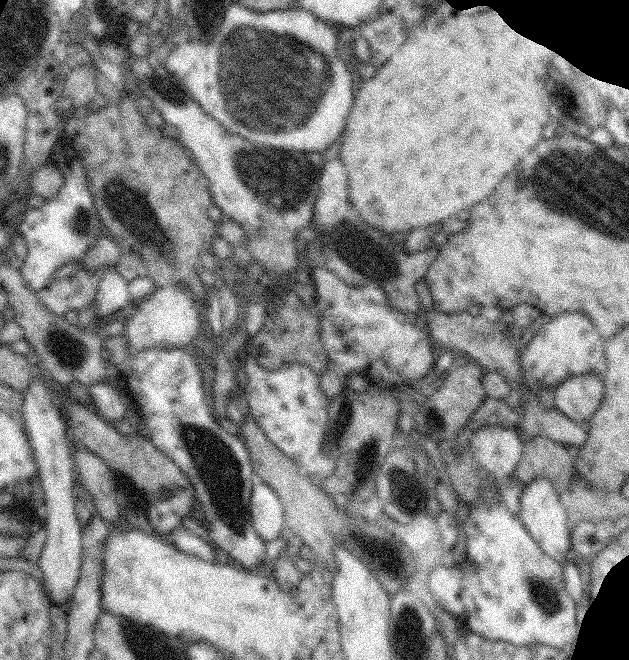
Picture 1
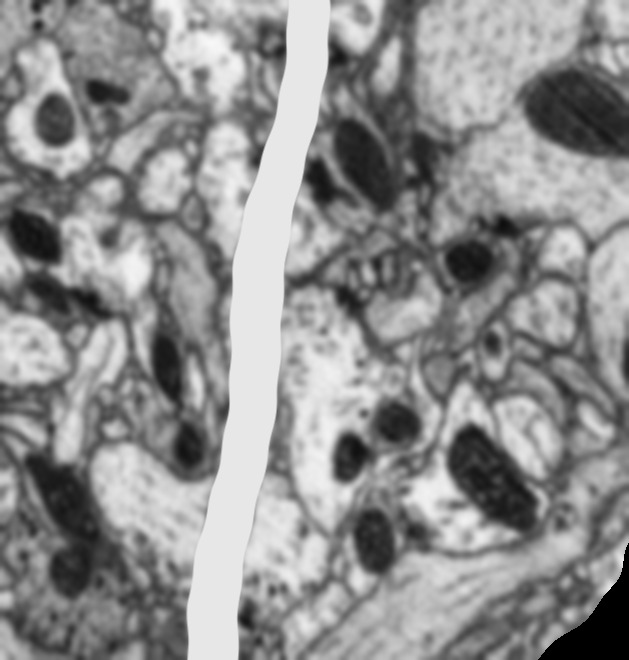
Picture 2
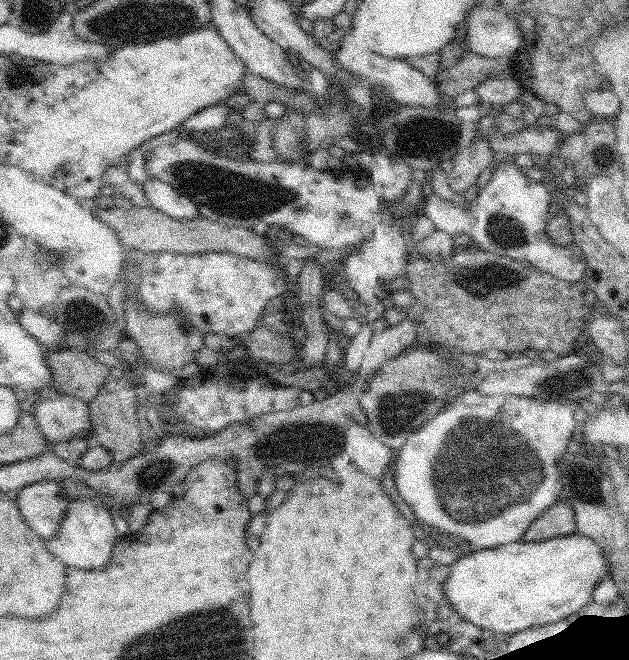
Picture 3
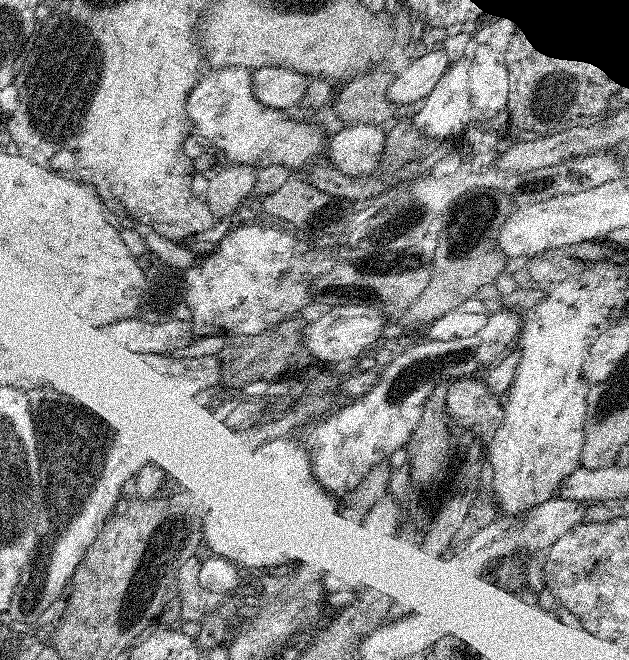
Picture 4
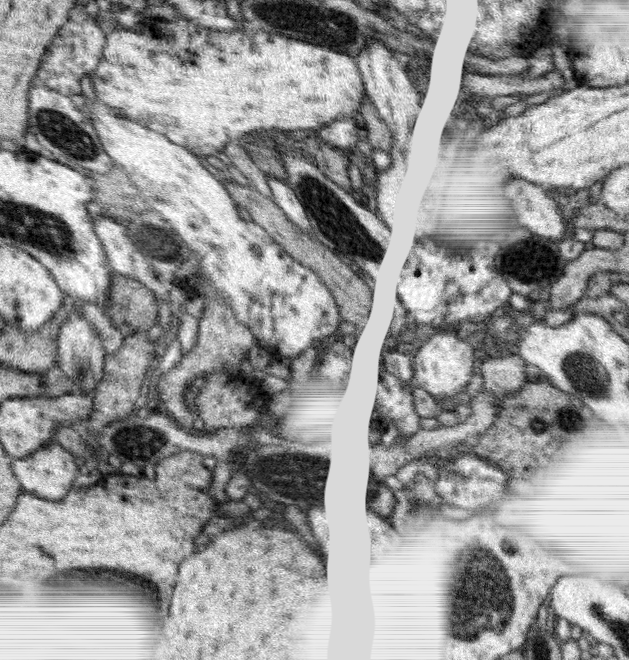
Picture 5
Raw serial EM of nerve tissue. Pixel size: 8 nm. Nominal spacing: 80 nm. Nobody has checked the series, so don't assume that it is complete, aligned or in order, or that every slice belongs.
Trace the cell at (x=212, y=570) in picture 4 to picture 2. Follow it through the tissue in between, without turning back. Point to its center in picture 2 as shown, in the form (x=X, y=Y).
(x=45, y=130)

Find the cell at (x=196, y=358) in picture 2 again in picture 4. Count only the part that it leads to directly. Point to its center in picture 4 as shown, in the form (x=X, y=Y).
(x=452, y=327)

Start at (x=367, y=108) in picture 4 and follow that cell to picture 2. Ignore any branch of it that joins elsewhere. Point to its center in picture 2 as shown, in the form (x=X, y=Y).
(x=521, y=373)

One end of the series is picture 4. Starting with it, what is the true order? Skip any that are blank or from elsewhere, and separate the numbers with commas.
4, 1, 3, 5, 2

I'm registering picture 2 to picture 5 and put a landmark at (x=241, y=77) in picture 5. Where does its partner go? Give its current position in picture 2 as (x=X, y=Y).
(x=167, y=524)

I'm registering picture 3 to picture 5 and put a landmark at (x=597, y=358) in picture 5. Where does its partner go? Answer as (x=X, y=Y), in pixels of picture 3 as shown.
(x=513, y=212)

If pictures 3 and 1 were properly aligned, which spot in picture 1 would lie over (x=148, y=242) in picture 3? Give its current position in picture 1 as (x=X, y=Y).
(x=310, y=497)

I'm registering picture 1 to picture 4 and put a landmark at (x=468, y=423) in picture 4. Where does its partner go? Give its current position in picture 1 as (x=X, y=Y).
(x=159, y=508)

